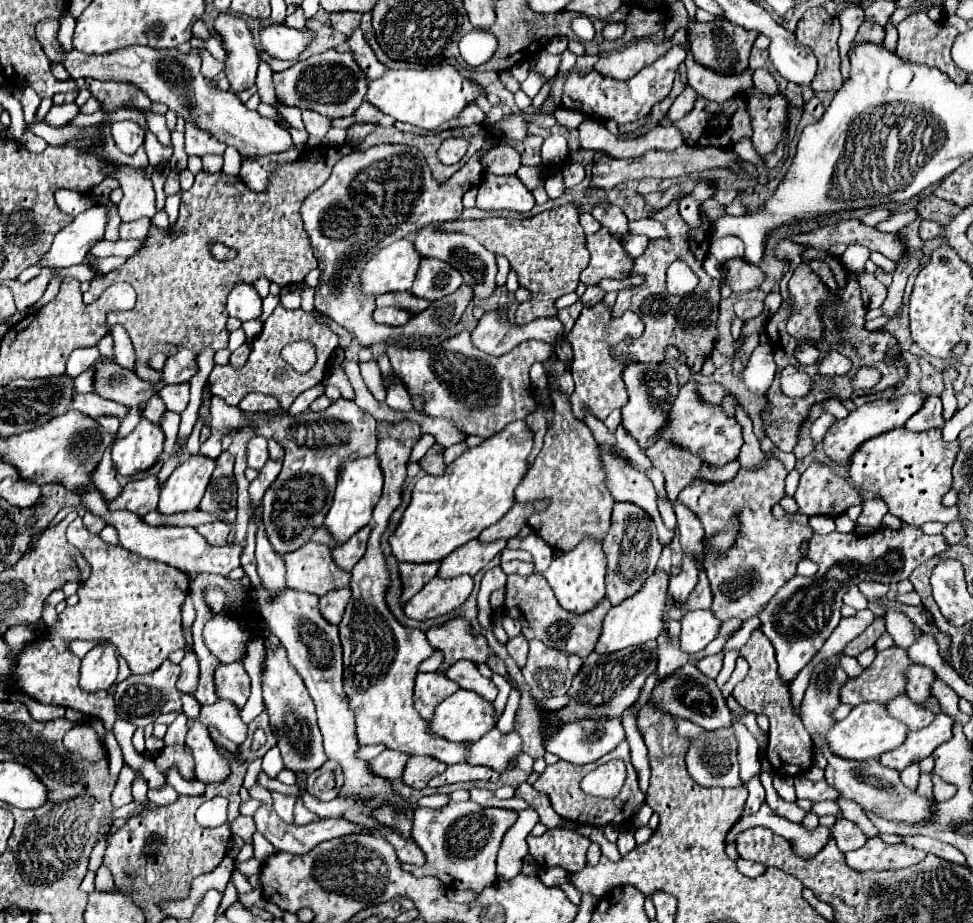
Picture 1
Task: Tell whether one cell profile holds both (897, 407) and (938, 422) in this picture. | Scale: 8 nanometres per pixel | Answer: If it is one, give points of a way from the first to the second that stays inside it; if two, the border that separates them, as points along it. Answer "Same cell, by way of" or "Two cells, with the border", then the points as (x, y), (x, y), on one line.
Two cells, with the border (904, 427), (905, 423), (910, 419), (910, 416), (913, 416), (916, 412), (920, 411), (922, 404), (925, 403), (926, 395)

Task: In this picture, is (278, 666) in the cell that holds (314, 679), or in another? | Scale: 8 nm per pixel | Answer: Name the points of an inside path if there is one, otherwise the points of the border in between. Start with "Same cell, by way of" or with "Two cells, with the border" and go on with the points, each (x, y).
Two cells, with the border (281, 645), (286, 649), (289, 663), (304, 681), (307, 691), (314, 701), (318, 726), (323, 736), (323, 747), (329, 758)

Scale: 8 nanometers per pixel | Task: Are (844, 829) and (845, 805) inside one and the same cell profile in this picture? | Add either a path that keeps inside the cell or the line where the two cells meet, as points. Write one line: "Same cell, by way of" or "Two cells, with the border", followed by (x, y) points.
Two cells, with the border (843, 819), (851, 820), (852, 822), (854, 822), (854, 824), (857, 824), (864, 831), (864, 834), (867, 836), (867, 838)

